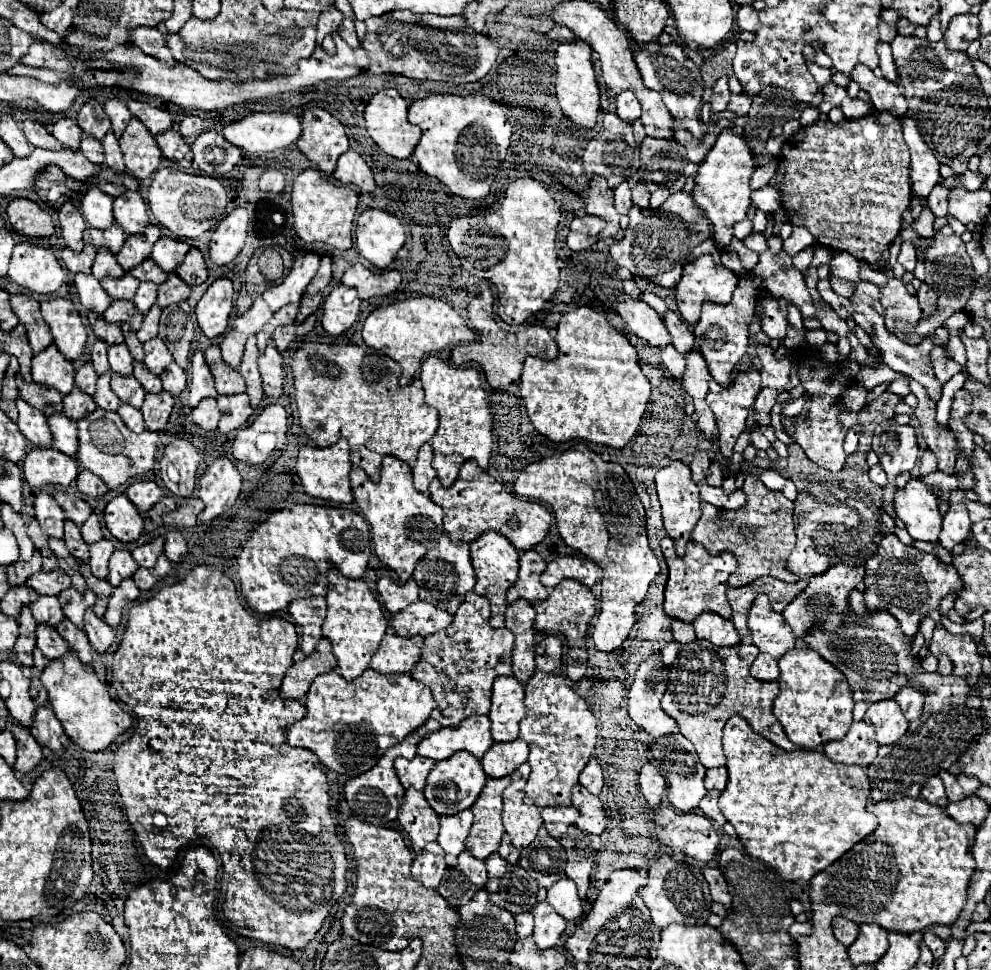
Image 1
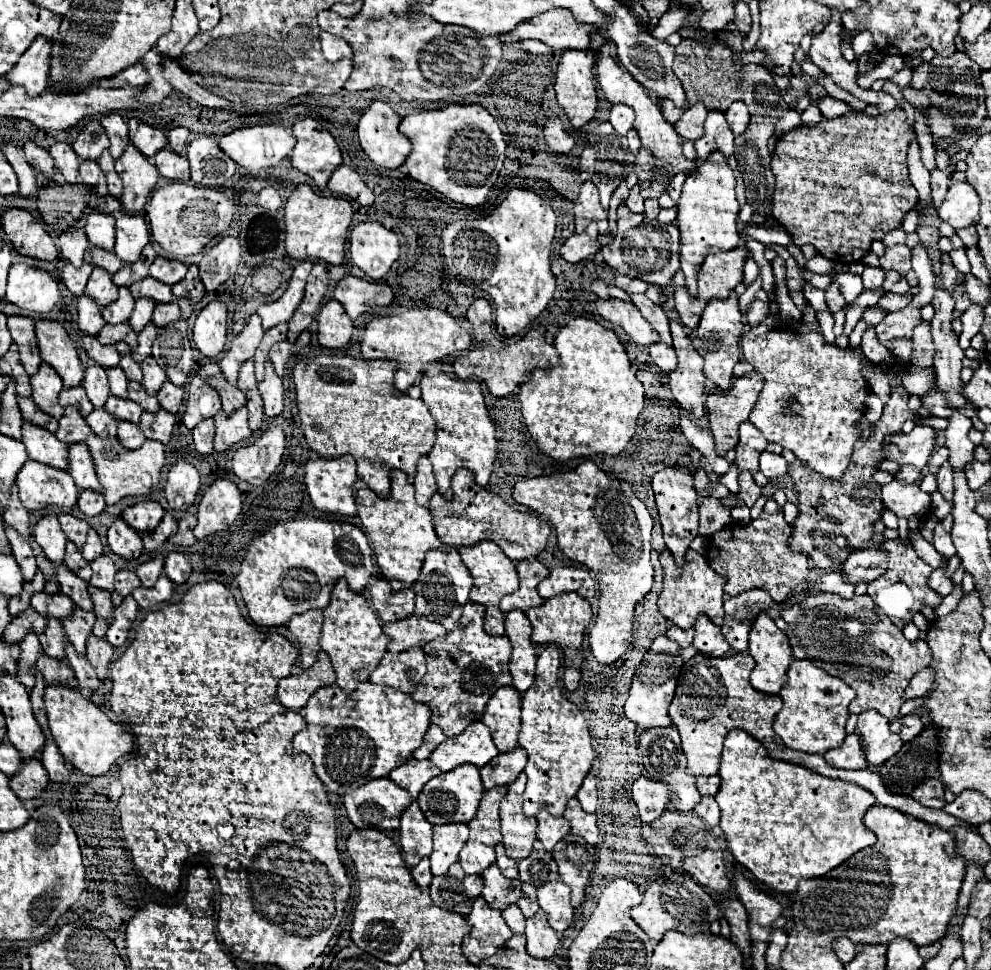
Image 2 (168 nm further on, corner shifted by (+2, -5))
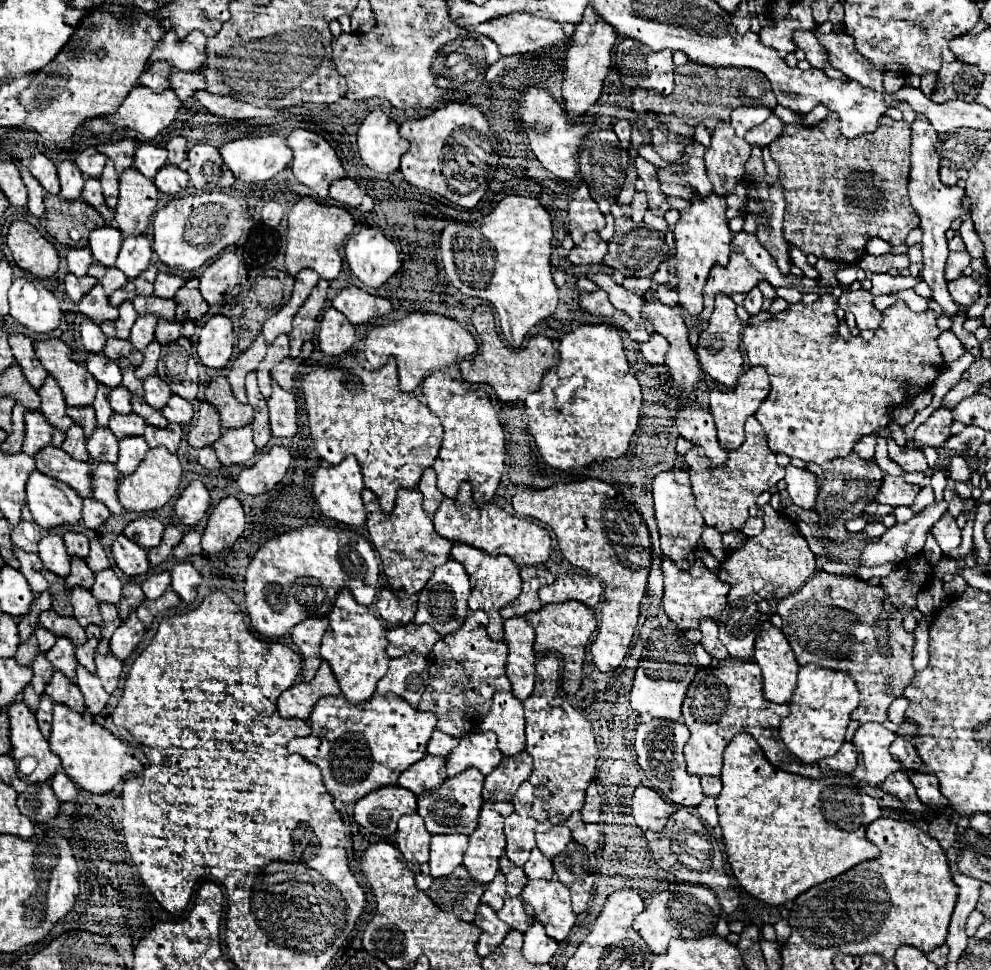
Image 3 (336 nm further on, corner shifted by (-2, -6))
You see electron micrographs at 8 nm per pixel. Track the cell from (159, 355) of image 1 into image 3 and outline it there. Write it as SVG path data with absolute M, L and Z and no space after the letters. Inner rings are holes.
M148 376L144 380L144 400L154 408L154 410L162 410L168 400L170 400L172 392L170 392L170 386L160 380L158 376Z

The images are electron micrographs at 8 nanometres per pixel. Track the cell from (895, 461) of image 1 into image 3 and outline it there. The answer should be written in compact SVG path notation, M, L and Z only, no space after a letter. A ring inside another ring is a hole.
M940 406L924 424L920 424L914 432L914 438L922 444L930 444L934 448L940 448L942 442L946 442L950 438L950 426L954 422L952 416L952 408L948 406Z

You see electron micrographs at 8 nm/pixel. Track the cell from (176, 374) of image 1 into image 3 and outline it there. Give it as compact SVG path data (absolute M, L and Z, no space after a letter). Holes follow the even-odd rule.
M172 396L170 404L166 404L162 414L168 422L188 426L190 420L192 420L192 404L188 400L182 400L180 396Z

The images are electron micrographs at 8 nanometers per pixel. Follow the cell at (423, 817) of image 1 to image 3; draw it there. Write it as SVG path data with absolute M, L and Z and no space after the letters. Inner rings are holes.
M410 814L402 816L398 820L396 830L396 844L406 858L406 864L410 870L418 872L418 868L428 862L428 844L430 844L430 832L426 832L422 824L422 816Z

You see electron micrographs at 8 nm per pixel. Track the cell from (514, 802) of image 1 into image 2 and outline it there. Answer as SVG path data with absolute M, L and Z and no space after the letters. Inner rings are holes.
M520 773L518 779L508 787L506 797L500 801L500 821L502 821L502 835L504 835L502 845L506 847L506 855L512 857L512 859L516 859L516 861L520 861L520 859L524 859L526 855L530 855L532 843L534 843L534 839L536 839L536 819L534 819L534 817L526 817L522 812L522 794L524 793L527 780L526 774Z

